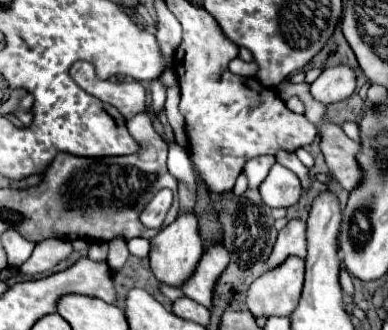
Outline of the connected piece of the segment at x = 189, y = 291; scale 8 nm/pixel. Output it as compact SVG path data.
M217 243L217 247L205 247L191 279L187 279L181 287L183 293L189 299L193 299L209 309L217 275L223 273L227 263L229 263L229 253L223 247L223 243Z

